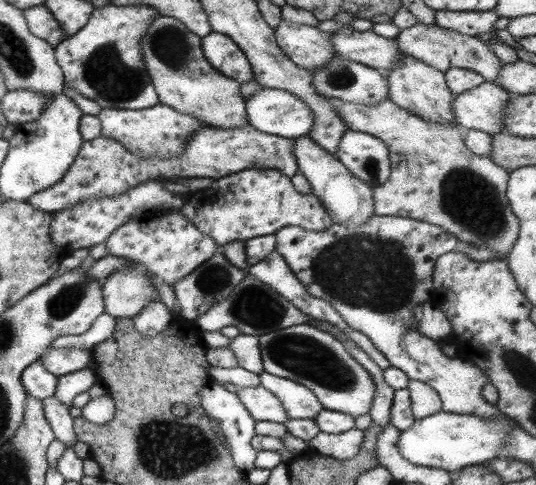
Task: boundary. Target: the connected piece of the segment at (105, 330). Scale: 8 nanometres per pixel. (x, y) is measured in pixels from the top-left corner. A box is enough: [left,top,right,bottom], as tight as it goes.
[56,312,115,350]

